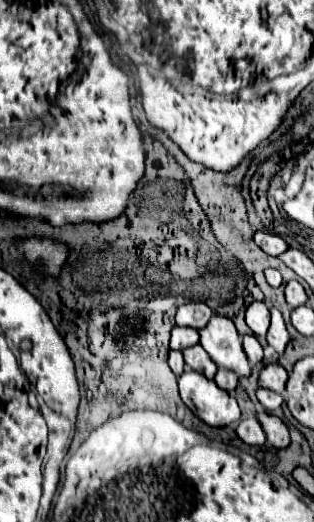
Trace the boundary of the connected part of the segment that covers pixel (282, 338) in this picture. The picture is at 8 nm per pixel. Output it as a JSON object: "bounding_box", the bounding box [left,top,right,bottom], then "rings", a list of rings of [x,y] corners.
{"bounding_box":[267,307,289,355],"rings":[[[271,307],[271,327],[269,327],[269,333],[267,333],[267,343],[279,353],[283,355],[287,343],[289,343],[289,333],[285,329],[285,321],[279,313],[279,309]]]}

